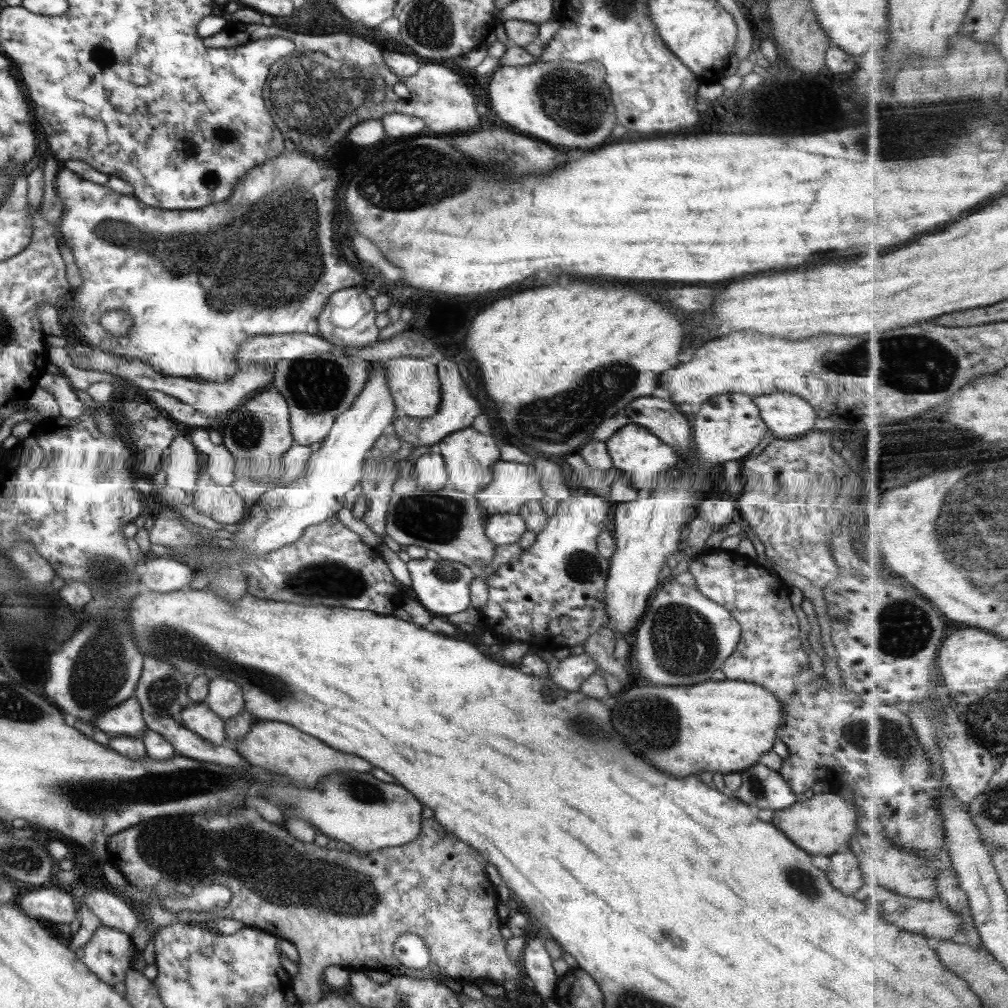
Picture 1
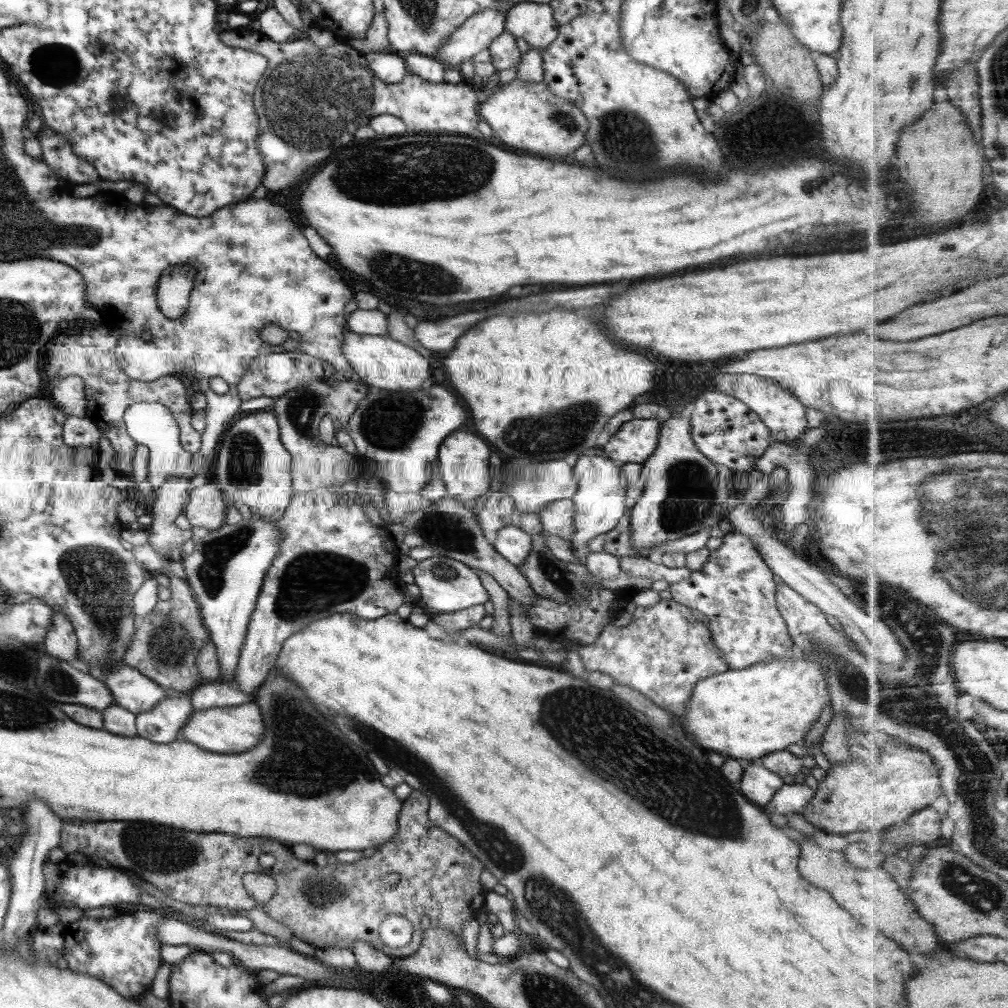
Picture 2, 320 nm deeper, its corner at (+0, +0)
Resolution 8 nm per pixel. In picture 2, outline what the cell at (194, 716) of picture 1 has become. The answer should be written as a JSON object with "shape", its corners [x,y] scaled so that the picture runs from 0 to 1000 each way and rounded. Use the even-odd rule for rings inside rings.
{"shape":[[[220,675],[200,677],[188,689],[192,705],[212,701],[233,701],[252,694],[243,689],[234,678]]]}

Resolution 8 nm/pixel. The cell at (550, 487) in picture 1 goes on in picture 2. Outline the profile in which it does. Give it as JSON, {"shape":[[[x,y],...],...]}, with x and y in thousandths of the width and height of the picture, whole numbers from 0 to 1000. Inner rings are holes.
{"shape":[[[557,495],[544,500],[533,509],[539,530],[549,530],[558,536],[565,536],[569,526],[571,504],[567,495]]]}

